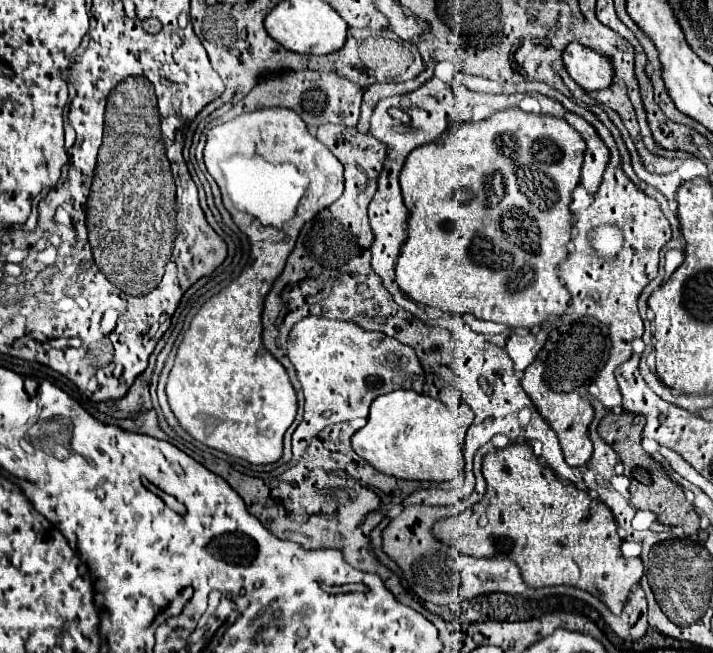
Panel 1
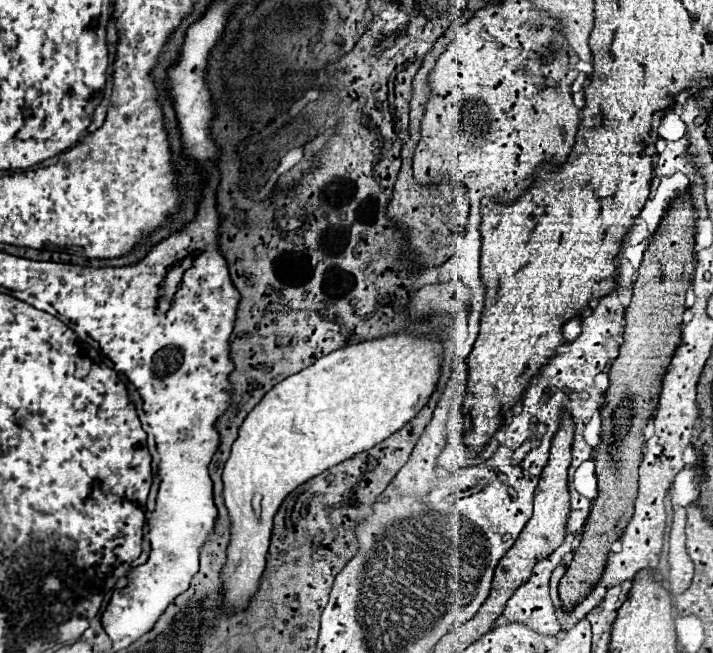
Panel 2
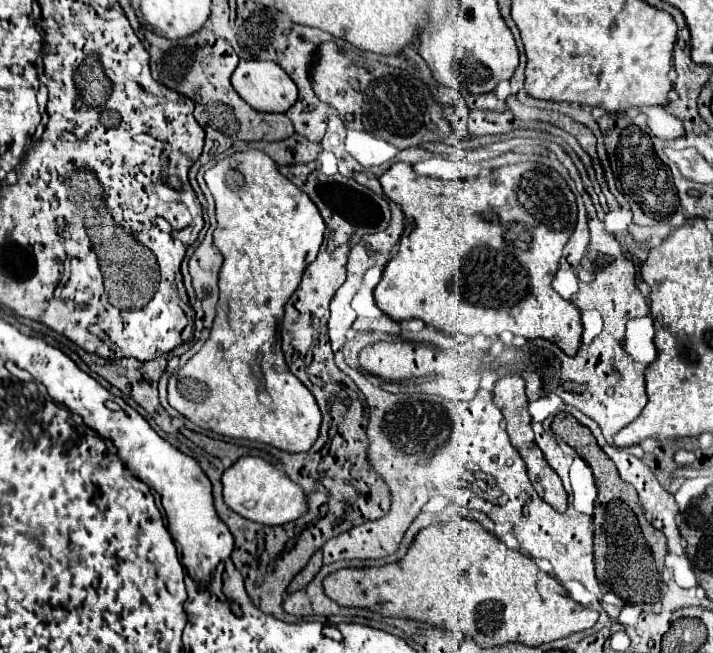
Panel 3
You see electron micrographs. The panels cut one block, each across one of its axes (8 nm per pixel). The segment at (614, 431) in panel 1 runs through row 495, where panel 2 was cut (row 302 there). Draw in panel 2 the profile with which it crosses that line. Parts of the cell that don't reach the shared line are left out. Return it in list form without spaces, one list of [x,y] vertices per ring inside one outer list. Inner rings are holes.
[[[682,192],[678,198],[672,200],[670,208],[666,210],[660,226],[656,228],[654,236],[648,242],[648,248],[644,252],[638,278],[634,282],[634,296],[630,306],[626,308],[626,328],[624,328],[624,344],[620,346],[620,354],[614,360],[610,368],[610,388],[606,392],[602,414],[602,432],[600,432],[600,444],[594,448],[594,462],[596,462],[596,476],[598,476],[598,496],[592,502],[590,516],[582,528],[582,540],[580,546],[574,552],[572,562],[568,564],[568,574],[562,576],[560,586],[560,600],[564,610],[572,610],[594,584],[598,584],[598,576],[602,576],[606,568],[606,560],[610,554],[610,544],[618,540],[622,534],[622,528],[626,528],[626,520],[630,520],[630,512],[634,512],[634,488],[638,488],[638,464],[642,460],[642,430],[646,428],[652,410],[658,406],[658,392],[662,390],[662,376],[666,374],[666,368],[670,366],[670,360],[674,356],[676,346],[680,344],[680,328],[682,314],[686,310],[686,290],[690,288],[690,280],[694,274],[692,268],[694,260],[694,206],[690,202],[690,194]]]

